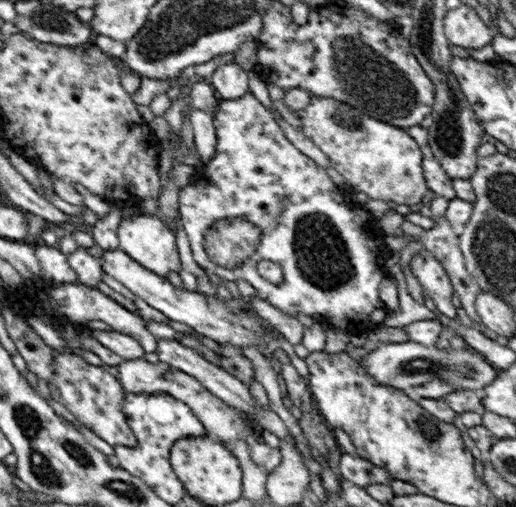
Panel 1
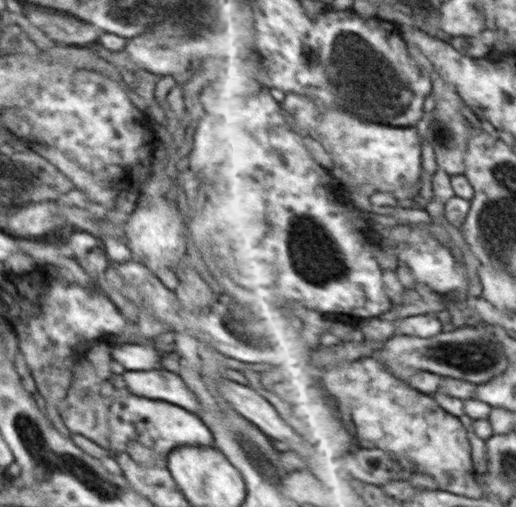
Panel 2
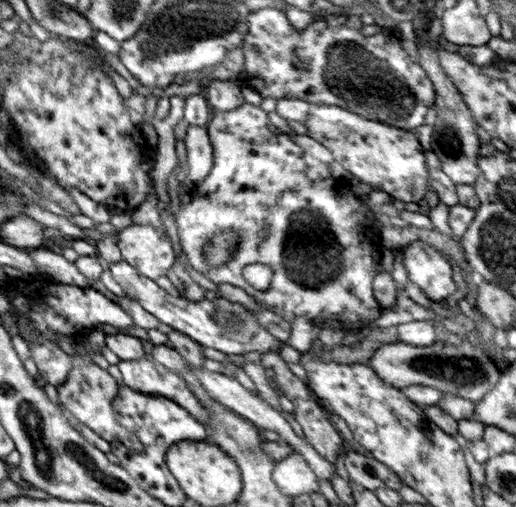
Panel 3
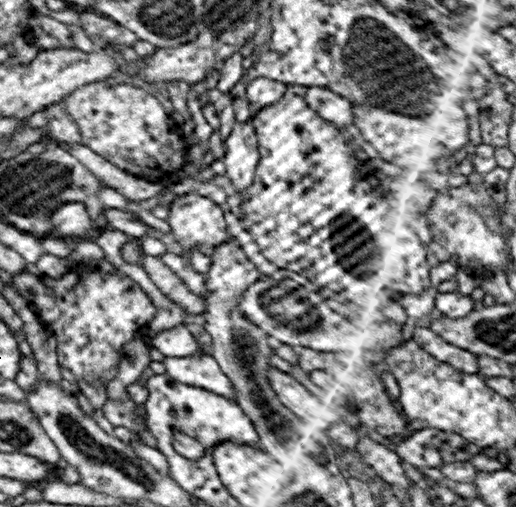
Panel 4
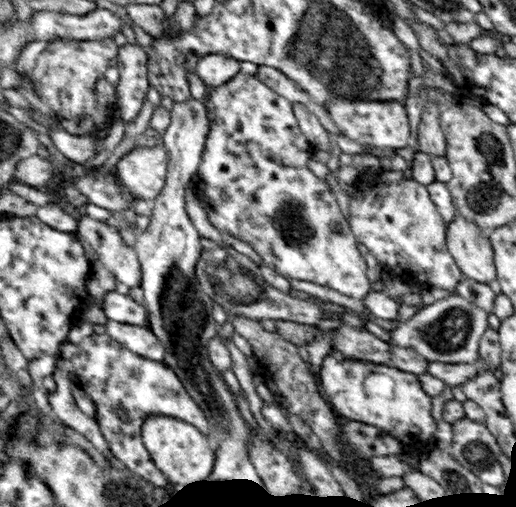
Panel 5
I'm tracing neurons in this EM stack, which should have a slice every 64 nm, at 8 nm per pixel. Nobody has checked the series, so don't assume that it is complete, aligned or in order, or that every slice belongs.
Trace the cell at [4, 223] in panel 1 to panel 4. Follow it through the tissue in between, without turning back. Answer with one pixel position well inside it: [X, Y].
[73, 219]

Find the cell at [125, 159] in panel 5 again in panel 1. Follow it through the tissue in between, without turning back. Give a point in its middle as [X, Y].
[147, 239]

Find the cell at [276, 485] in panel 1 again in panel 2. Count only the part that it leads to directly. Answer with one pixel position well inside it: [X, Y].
[301, 487]

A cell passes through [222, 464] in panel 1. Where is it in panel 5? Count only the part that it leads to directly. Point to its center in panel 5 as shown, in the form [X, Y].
[180, 450]

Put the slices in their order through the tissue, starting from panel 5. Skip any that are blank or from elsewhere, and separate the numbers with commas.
5, 4, 2, 3, 1

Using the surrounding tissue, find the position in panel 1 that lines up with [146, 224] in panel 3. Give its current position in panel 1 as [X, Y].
[149, 211]

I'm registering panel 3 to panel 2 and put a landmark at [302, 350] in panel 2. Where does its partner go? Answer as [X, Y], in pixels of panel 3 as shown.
[295, 354]

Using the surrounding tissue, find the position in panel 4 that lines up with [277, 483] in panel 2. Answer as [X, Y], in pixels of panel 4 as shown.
[323, 460]

